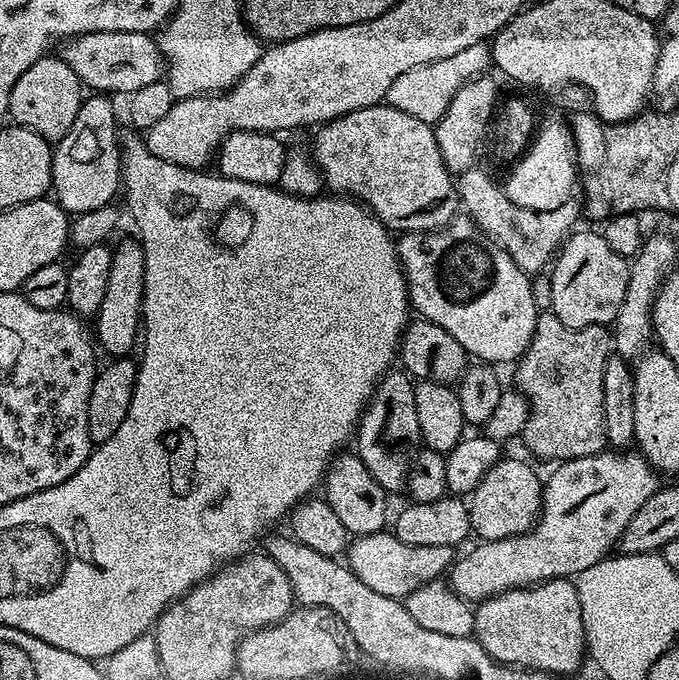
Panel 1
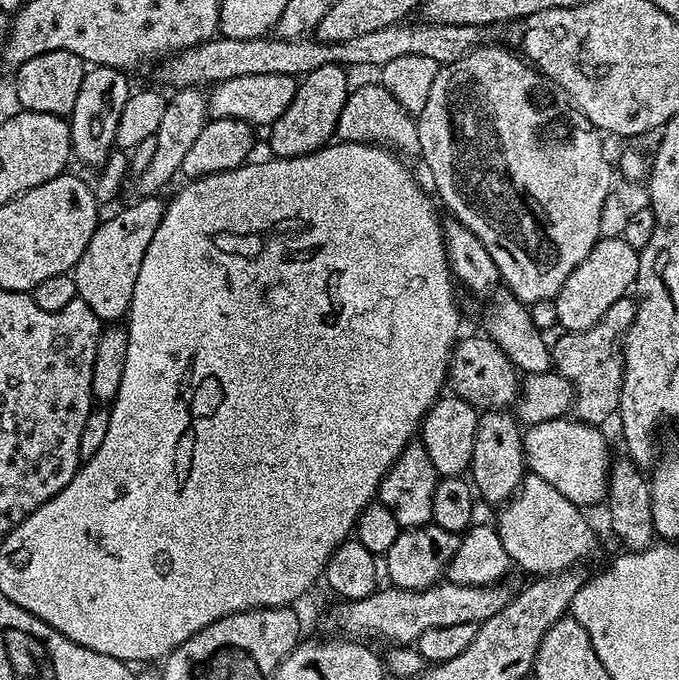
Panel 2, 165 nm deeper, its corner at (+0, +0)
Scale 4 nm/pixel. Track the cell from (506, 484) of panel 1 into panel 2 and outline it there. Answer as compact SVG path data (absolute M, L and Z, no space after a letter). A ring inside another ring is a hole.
M525 475L515 496L499 509L500 517L494 520L496 532L506 546L506 554L518 569L529 572L529 577L554 575L579 565L596 548L596 536L583 516L581 509L570 498L558 494L546 478Z

